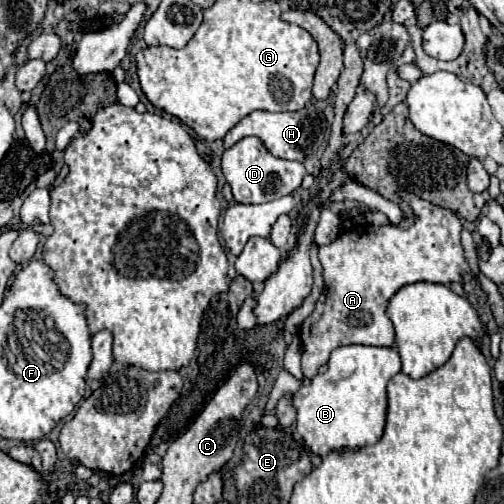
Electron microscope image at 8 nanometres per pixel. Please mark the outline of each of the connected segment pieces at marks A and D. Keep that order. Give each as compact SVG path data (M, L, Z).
M399 193L413 209L415 221L409 229L395 225L355 225L339 233L329 245L319 247L319 261L323 265L323 291L317 299L315 311L301 323L301 371L307 379L315 377L319 367L329 361L333 349L361 343L377 347L393 347L395 331L387 319L385 309L397 289L415 281L443 283L469 281L471 269L463 257L461 221L459 217L439 205L431 205L415 193Z
M243 137L233 147L225 149L221 157L221 171L227 183L231 185L233 197L237 203L267 203L283 195L289 195L301 185L307 173L303 163L299 161L287 161L287 159L273 157L257 137Z

